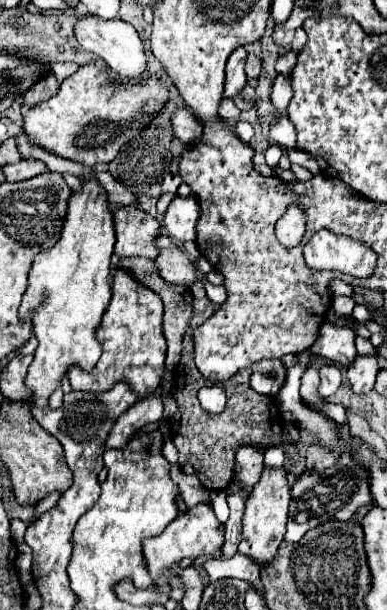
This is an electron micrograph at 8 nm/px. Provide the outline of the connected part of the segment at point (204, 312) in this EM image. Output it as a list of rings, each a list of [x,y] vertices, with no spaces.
[[[199,281],[193,285],[191,291],[193,291],[193,305],[195,305],[191,327],[195,329],[195,327],[199,327],[199,323],[205,323],[219,309],[219,305],[209,301],[209,297],[205,295],[205,289],[203,289],[203,285]]]

